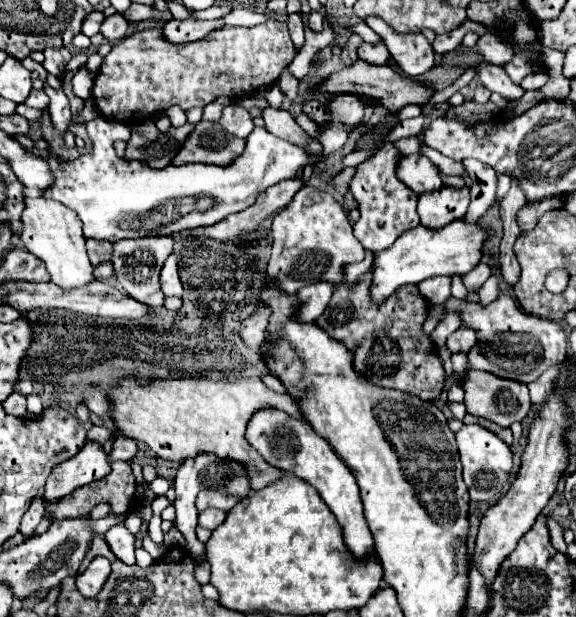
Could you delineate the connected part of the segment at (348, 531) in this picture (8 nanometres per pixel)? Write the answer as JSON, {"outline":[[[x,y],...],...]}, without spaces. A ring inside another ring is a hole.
{"outline":[[[261,408],[255,412],[247,424],[245,438],[263,456],[263,460],[267,460],[267,464],[283,472],[293,472],[319,492],[319,496],[343,526],[345,544],[357,558],[373,552],[373,536],[363,516],[359,486],[353,478],[353,472],[347,468],[347,464],[343,464],[343,460],[339,460],[327,440],[317,436],[309,424],[303,424],[303,420],[287,416],[287,412],[279,412],[277,408]]]}

